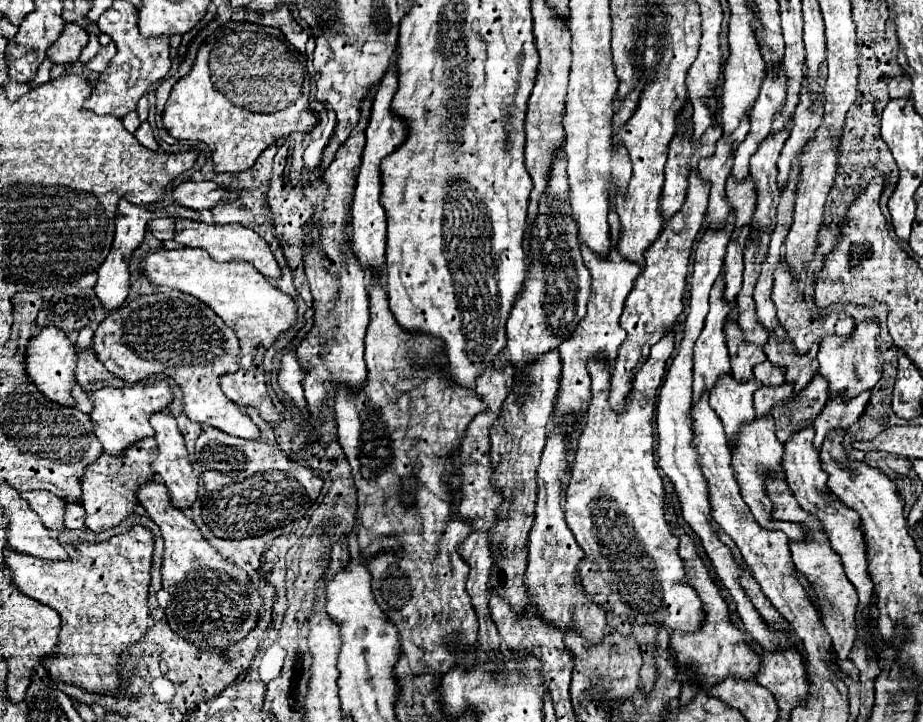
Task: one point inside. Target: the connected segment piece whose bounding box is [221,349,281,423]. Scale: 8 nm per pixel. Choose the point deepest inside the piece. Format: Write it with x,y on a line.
244,387

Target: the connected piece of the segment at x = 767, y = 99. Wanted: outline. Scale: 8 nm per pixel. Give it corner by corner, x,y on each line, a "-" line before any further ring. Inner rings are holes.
769,71
761,93
755,101
755,107
751,111
751,131
747,133
745,141
735,151
735,165
733,165
733,179
743,181
749,175
749,159
759,149
763,139
769,135
771,123
775,115
781,111
781,105
785,101
785,77
781,71

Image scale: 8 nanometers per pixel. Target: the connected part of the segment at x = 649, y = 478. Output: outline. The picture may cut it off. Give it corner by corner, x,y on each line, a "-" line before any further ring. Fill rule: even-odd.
667,333
651,347
649,359
635,377
627,411
621,415
613,413
607,403
609,365
603,359
589,361
593,397
579,435
575,461
571,463
571,481
565,491
565,521
585,553
585,559
579,563
581,585
593,595
595,603
607,609
607,623
635,637
639,643
643,655
639,689
643,695
651,693
657,677
655,635
659,629
687,635
699,631
705,623
701,599
685,581
679,541
667,521
665,485
653,455
655,401
671,353
673,333
-
593,585
597,585
595,593

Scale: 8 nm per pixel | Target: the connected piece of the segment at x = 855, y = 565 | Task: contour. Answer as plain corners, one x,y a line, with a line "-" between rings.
813,427
803,429
799,433
795,433
791,437
791,441
785,443
785,459
783,459
783,469
787,475
787,485
791,487
797,503
809,511
813,517
817,517
823,525
823,531
827,533
829,541
831,541
831,549
835,549
835,553
841,557
841,563
845,567
847,579
855,585
859,600
856,620
863,618
863,613
867,613
867,605
871,605
871,597
875,591
875,583
869,575
869,561
865,555
865,539
863,539
863,525
861,525
861,517
859,513
851,511
849,507
845,507
833,493
829,493
827,489
827,473
821,467
821,459
819,453
813,449

